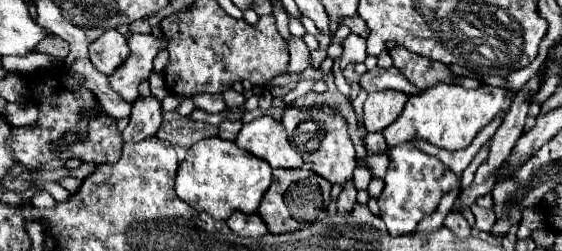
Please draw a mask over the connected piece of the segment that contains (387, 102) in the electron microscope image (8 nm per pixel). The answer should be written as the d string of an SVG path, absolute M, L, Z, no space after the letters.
M382 90L368 94L364 102L364 128L368 132L382 132L400 116L400 110L404 108L406 100L408 94L396 90Z

